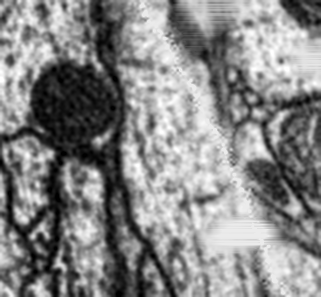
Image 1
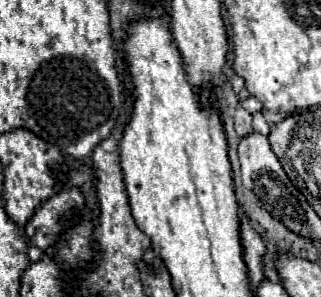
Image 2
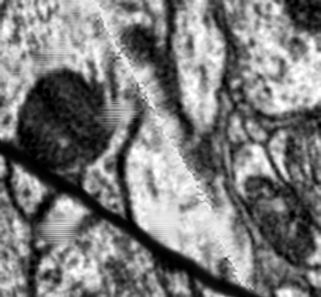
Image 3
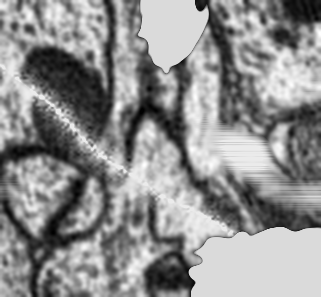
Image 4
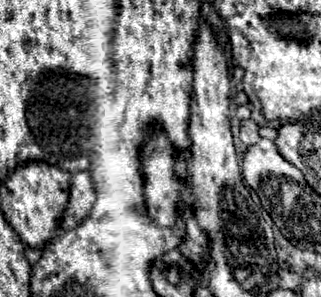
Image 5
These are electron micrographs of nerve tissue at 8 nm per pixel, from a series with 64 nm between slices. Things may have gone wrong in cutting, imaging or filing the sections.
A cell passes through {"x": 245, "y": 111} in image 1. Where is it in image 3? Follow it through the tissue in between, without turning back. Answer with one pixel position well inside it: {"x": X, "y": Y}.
{"x": 237, "y": 135}

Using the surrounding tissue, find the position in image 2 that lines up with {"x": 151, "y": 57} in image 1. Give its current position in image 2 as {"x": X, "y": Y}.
{"x": 146, "y": 51}

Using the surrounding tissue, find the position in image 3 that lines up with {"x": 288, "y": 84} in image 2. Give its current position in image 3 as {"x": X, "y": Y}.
{"x": 286, "y": 88}

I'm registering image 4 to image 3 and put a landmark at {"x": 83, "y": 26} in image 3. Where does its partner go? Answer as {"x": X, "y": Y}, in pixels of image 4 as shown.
{"x": 78, "y": 8}

